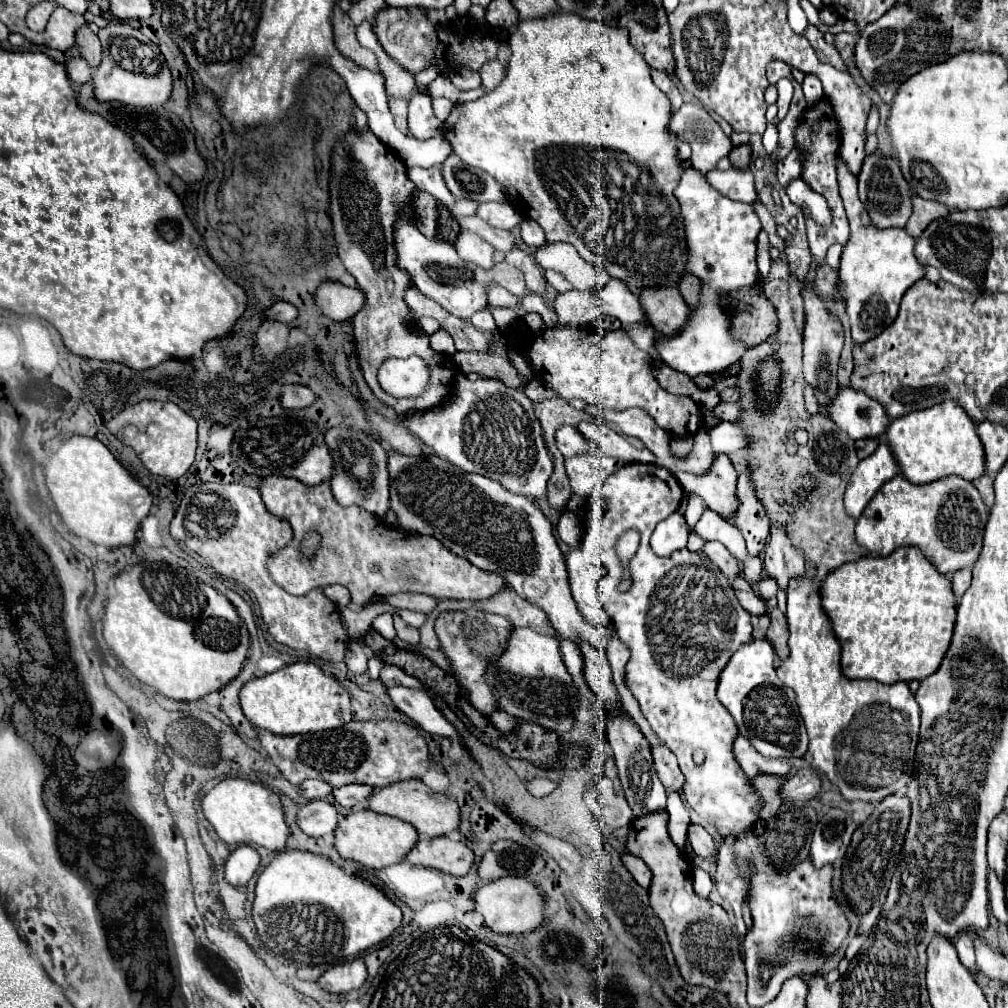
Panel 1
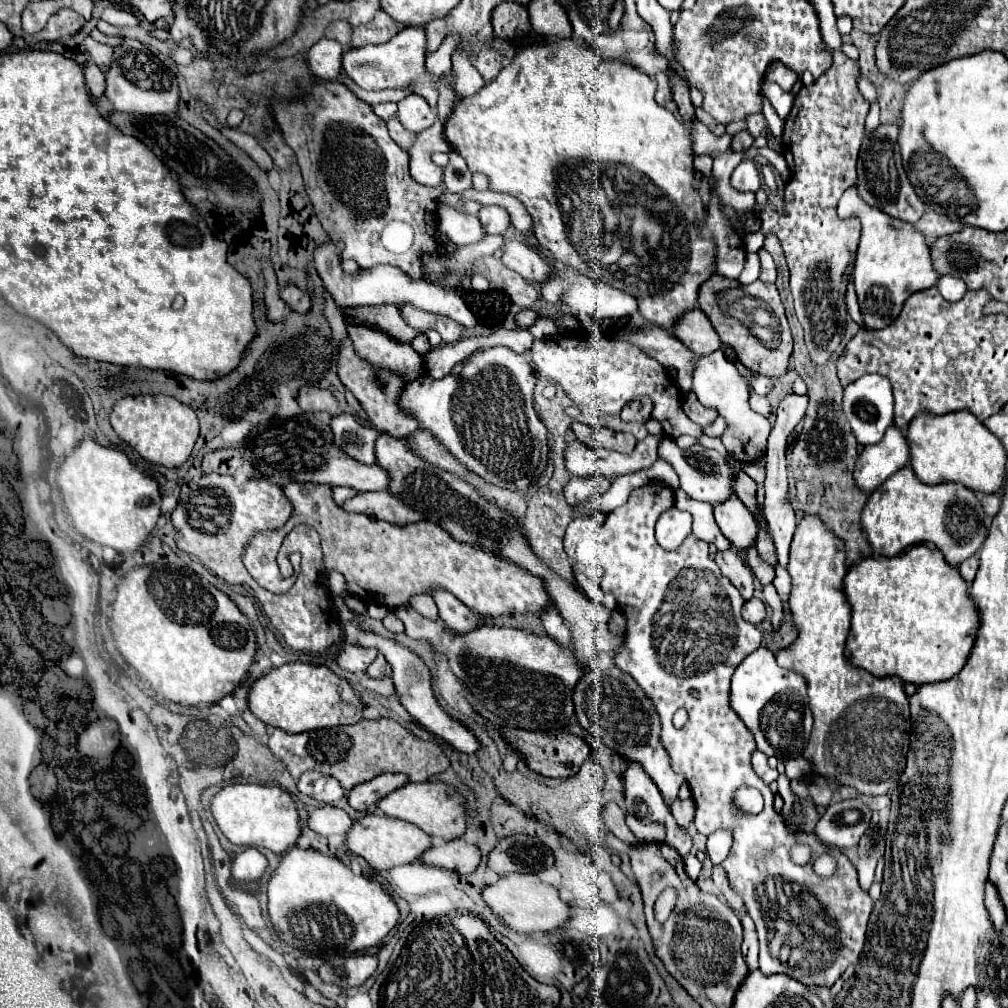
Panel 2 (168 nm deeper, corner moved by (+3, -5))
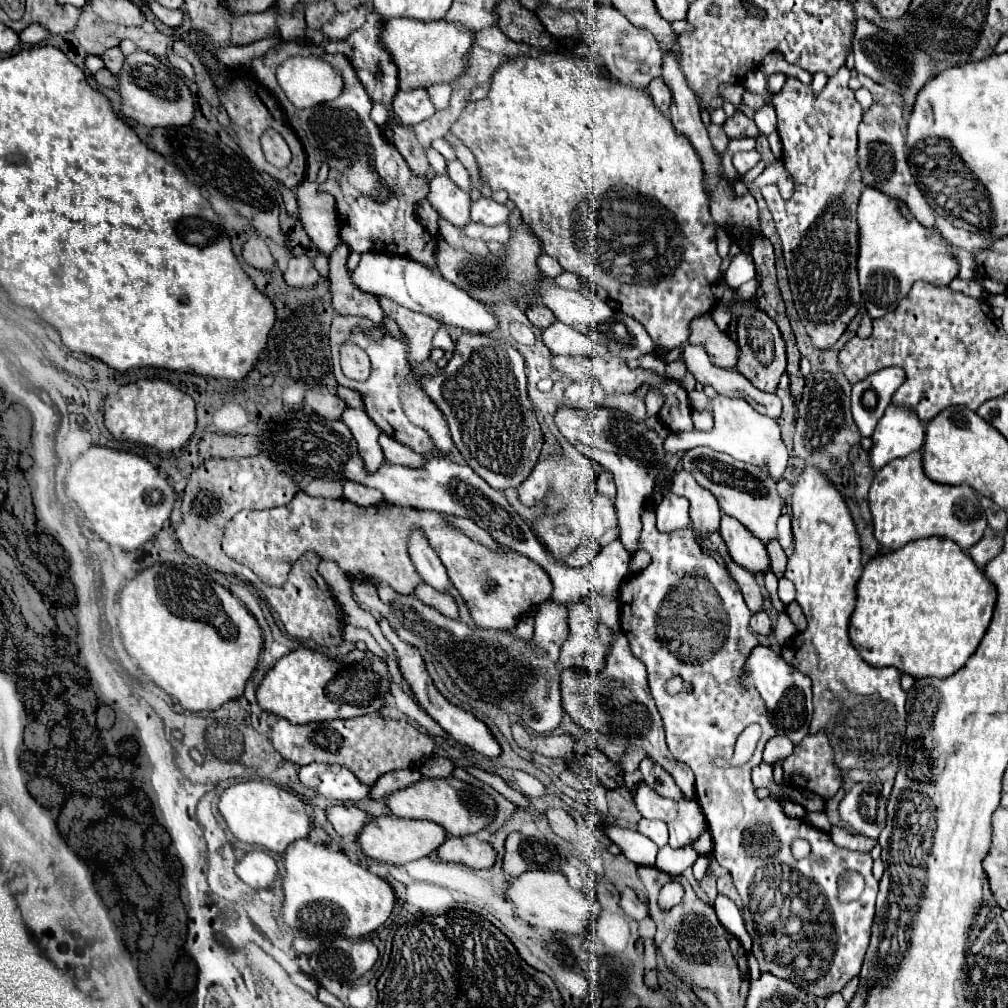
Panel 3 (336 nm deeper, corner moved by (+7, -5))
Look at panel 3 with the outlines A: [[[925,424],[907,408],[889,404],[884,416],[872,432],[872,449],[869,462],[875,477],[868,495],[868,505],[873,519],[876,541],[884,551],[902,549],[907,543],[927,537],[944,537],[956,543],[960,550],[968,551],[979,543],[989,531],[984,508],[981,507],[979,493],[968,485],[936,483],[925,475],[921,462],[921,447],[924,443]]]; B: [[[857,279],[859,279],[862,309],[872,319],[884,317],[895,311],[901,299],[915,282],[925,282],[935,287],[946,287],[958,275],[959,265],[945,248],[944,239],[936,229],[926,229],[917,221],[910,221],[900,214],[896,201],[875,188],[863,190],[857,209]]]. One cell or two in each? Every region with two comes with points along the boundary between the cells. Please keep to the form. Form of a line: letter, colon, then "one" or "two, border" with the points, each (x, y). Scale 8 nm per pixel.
A: two, border (920, 452), (910, 452), (904, 456), (894, 458), (886, 462), (875, 472)
B: one

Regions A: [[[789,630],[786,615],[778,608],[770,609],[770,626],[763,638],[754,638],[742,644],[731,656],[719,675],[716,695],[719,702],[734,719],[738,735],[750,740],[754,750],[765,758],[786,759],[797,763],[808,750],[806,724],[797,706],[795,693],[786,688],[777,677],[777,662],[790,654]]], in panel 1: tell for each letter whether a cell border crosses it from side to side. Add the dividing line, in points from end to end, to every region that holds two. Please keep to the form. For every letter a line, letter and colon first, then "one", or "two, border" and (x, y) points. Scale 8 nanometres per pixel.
A: two, border (765, 635), (773, 646), (773, 652), (777, 661)

